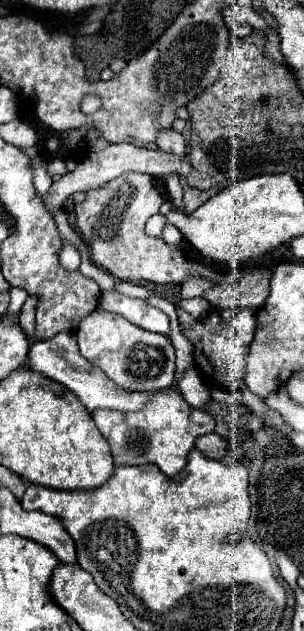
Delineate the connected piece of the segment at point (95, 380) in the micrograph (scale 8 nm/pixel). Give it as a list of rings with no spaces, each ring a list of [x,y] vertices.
[[[71,331],[69,333],[59,333],[59,335],[55,335],[49,341],[37,341],[37,343],[33,343],[31,349],[29,349],[25,365],[31,371],[37,371],[39,375],[45,375],[45,377],[49,377],[49,379],[53,379],[53,381],[69,387],[69,391],[73,391],[89,411],[95,411],[95,409],[117,409],[117,411],[127,413],[127,411],[143,409],[143,405],[151,399],[151,393],[125,391],[125,389],[113,385],[113,381],[109,381],[105,377],[105,373],[101,373],[101,369],[89,365],[79,355],[77,339],[75,339],[75,333],[71,333]]]

